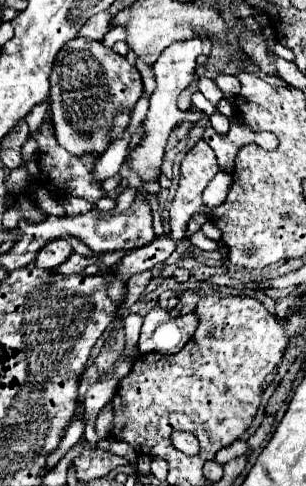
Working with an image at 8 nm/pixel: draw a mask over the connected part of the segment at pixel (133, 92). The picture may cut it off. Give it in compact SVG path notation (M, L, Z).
M76 37L58 53L58 63L54 63L54 71L50 75L50 111L54 123L54 135L58 145L66 147L72 155L102 155L110 145L110 131L114 123L114 115L118 109L132 109L140 99L144 87L140 73L134 65L130 65L122 55L114 53L100 41L92 41L86 37Z

